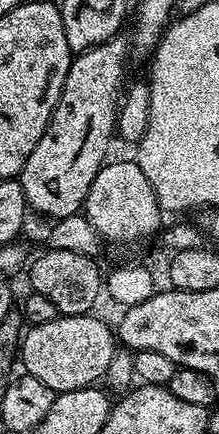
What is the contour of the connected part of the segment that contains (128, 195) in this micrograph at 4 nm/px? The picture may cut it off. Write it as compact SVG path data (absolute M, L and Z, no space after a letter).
M137 159L113 160L103 164L96 178L92 178L84 215L107 245L138 244L149 236L157 237L163 227L164 213L152 190L152 182L144 178L144 170L140 170Z

